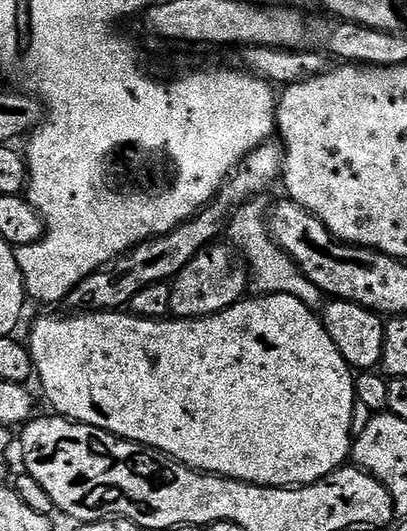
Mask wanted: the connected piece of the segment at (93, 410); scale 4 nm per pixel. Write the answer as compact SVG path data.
M257 294L254 297L254 300L242 298L238 304L216 312L214 316L194 320L145 320L125 310L69 314L66 315L66 320L60 320L57 316L41 316L34 322L29 340L27 339L36 379L41 379L41 388L53 407L50 409L56 415L65 416L68 420L78 420L80 424L95 426L99 430L107 430L136 444L146 444L148 448L164 452L171 459L199 472L226 476L248 484L261 484L264 488L296 488L303 484L314 484L350 459L355 432L353 408L358 407L355 372L345 361L343 354L339 354L335 342L331 342L331 334L327 334L320 315L314 309L299 302L299 298L287 294Z

